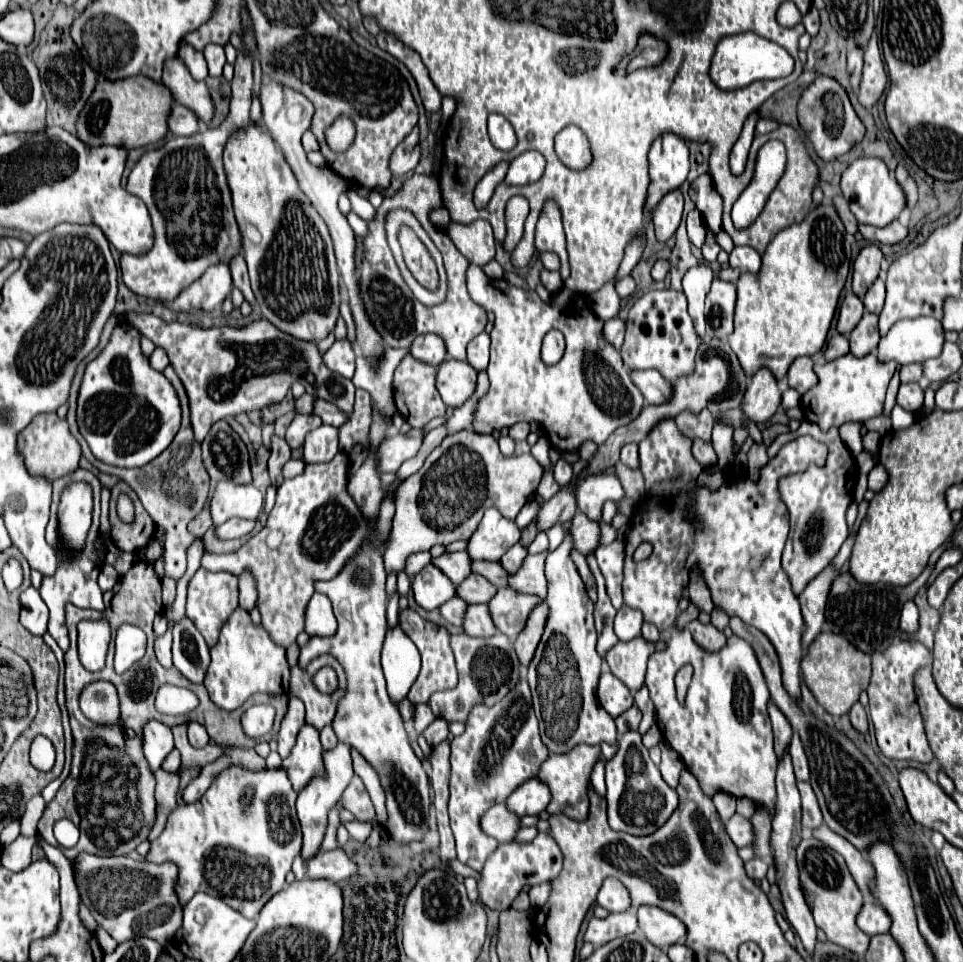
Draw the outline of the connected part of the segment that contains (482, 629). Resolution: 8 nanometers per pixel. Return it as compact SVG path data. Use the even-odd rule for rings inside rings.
M487 604L469 606L463 630L469 636L493 636L493 634L497 634L497 626L493 624L489 606Z

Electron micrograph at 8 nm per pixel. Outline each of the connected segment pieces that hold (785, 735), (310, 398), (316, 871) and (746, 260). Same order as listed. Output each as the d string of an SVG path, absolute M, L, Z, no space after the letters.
M773 702L769 704L769 716L771 716L771 724L773 724L773 734L775 734L775 752L777 752L777 758L781 760L783 754L785 754L785 750L791 744L791 736L793 736L791 724L779 712L779 708L775 708Z
M303 394L299 400L295 400L295 410L303 412L303 414L313 414L317 398L313 394Z
M335 848L331 852L319 852L307 864L309 878L327 878L331 882L347 880L357 872L359 872L359 866L341 848Z
M735 246L733 252L729 254L729 264L731 268L739 268L743 272L757 274L761 268L761 256L749 246Z

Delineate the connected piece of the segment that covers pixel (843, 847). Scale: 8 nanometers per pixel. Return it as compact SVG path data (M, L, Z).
M821 826L819 830L815 830L813 836L823 840L823 844L827 844L829 848L833 848L835 852L839 852L845 858L845 862L849 866L849 872L853 874L853 880L857 882L859 890L865 896L871 896L871 890L873 890L871 886L873 886L873 878L875 878L873 864L851 842L847 842L843 836L835 834L827 826Z

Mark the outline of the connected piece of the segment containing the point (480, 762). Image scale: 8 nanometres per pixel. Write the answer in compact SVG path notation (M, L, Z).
M525 678L503 698L503 702L491 708L483 704L475 706L465 724L465 734L451 740L449 818L457 842L459 862L481 872L487 856L497 848L497 840L489 838L481 830L481 816L493 804L505 802L525 780L535 778L541 764L549 758L549 752L543 748L539 738L539 726L533 714L531 692Z

